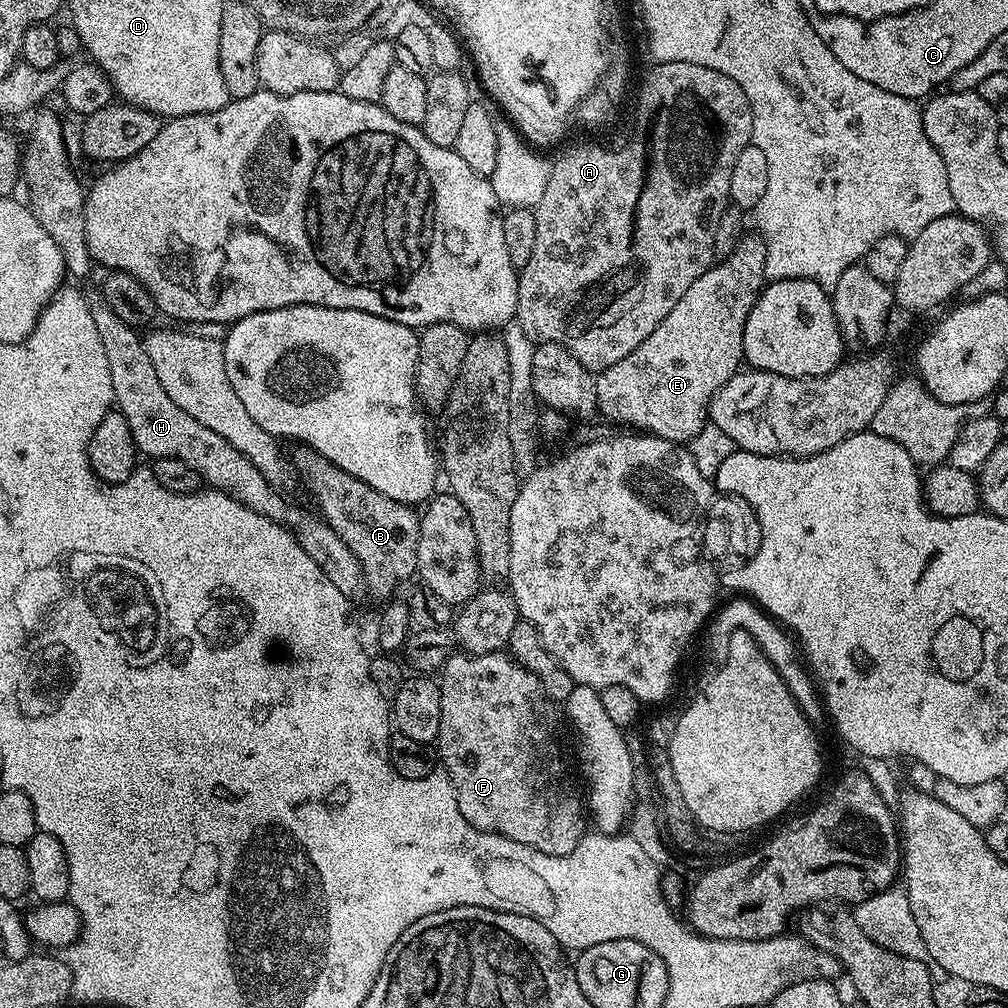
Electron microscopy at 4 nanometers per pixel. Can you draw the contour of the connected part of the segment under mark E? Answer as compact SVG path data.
M759 234L745 235L728 257L713 263L706 274L702 274L702 278L698 278L698 282L694 282L682 298L678 298L678 306L674 306L674 310L658 322L654 334L650 334L646 342L595 377L599 415L616 424L629 424L632 427L629 429L661 436L677 446L693 440L698 430L709 423L708 403L712 395L741 371L744 331L748 328L748 319L751 316L753 319L756 300L766 287L765 264L766 246Z

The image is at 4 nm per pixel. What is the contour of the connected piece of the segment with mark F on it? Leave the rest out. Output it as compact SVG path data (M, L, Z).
M503 651L491 652L485 656L470 656L467 654L452 654L444 661L438 672L438 683L440 685L440 705L442 706L442 718L438 722L438 734L434 741L435 751L438 753L438 760L442 763L442 771L448 775L452 783L452 789L456 792L458 810L467 824L480 832L496 832L507 840L538 850L547 856L565 856L570 854L578 846L578 842L586 835L584 820L586 824L586 808L576 797L572 784L568 781L568 768L564 765L564 756L556 743L560 736L556 733L556 716L552 713L553 705L550 703L545 689L540 687L540 680L530 670L526 670L512 659L511 655Z

